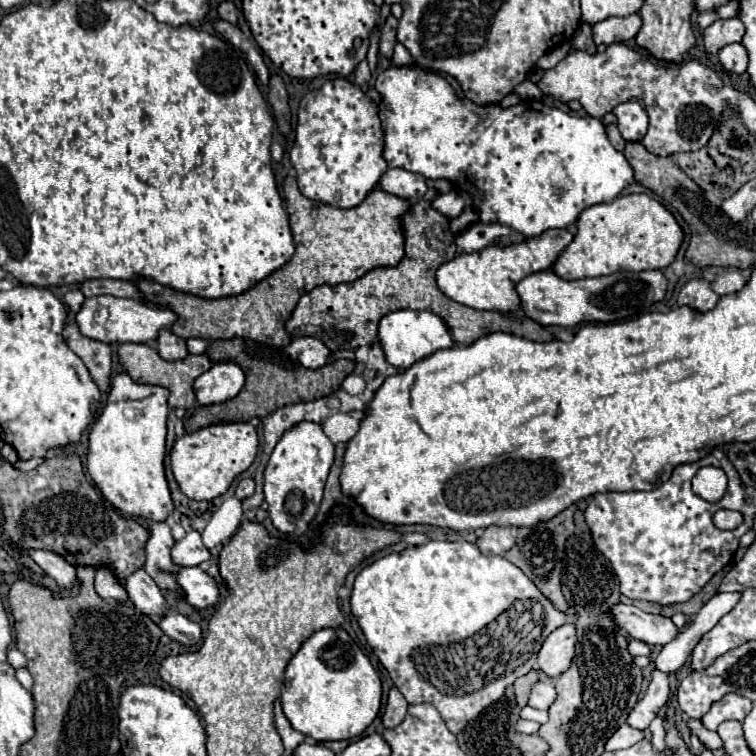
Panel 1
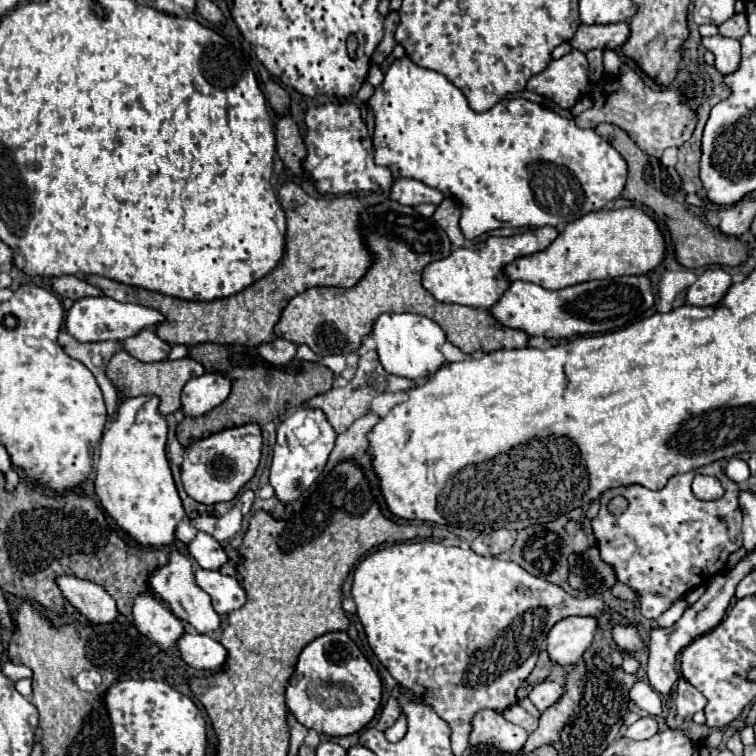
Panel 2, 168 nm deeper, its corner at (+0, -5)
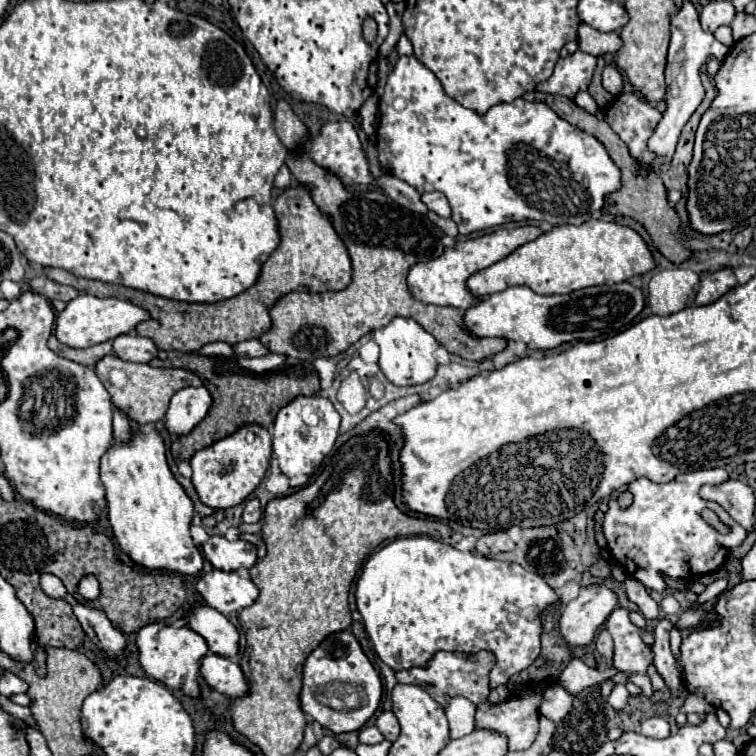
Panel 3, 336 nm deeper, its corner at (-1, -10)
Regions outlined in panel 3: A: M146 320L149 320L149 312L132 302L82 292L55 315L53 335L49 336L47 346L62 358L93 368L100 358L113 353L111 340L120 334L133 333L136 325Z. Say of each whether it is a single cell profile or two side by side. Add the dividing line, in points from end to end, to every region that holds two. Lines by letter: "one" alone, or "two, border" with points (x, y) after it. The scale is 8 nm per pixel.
A: two, border (53, 335), (62, 343), (74, 348), (83, 348), (101, 341), (110, 341)

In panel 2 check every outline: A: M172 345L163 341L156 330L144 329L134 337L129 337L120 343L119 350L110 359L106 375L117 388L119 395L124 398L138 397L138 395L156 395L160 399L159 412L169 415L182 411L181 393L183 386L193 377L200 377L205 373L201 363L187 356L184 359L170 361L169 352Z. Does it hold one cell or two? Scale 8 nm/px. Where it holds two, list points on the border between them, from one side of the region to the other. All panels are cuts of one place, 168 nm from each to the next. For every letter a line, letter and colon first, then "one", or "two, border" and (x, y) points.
A: two, border (120, 347), (145, 362), (167, 360)

